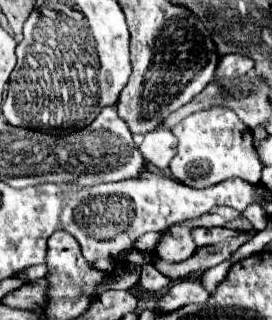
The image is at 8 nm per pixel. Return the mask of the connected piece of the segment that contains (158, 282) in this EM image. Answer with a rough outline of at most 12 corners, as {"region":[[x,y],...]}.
{"region":[[152,263],[142,267],[134,287],[144,291],[162,291],[170,279],[156,271]]}

